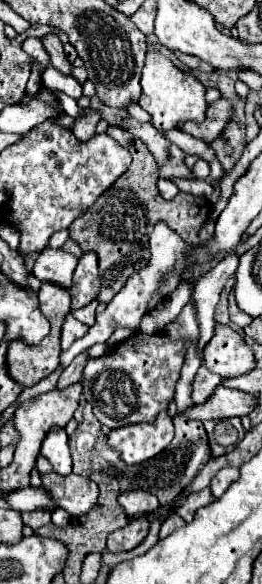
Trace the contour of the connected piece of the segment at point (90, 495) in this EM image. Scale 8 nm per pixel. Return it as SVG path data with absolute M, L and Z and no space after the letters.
M56 472L44 474L40 478L42 478L42 488L50 494L54 504L58 508L64 508L72 516L80 516L96 508L98 486L92 480L80 478L76 474L70 474L70 478L64 478Z

